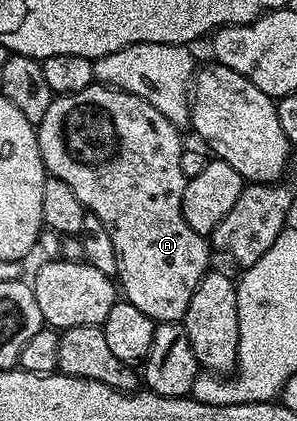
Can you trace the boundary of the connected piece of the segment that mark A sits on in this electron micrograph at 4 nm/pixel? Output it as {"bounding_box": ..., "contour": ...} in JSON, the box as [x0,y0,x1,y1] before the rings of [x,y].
{"bounding_box":[36,84,210,324],"contour":[[[93,84],[87,86],[82,92],[53,97],[50,108],[46,108],[46,116],[42,116],[42,120],[36,126],[36,139],[38,140],[40,155],[44,161],[45,171],[51,177],[70,184],[74,196],[78,196],[78,200],[83,204],[85,211],[98,216],[98,220],[102,220],[102,224],[106,224],[106,232],[110,232],[110,240],[114,243],[114,256],[118,256],[116,278],[123,297],[130,304],[134,304],[134,308],[146,312],[146,316],[150,316],[153,322],[157,324],[180,322],[183,319],[186,308],[190,308],[190,296],[194,296],[198,284],[210,270],[210,266],[208,266],[209,239],[203,234],[194,232],[194,228],[190,228],[190,224],[186,224],[186,220],[182,216],[182,196],[184,195],[184,183],[186,181],[182,172],[182,156],[186,149],[186,143],[180,139],[180,134],[181,131],[178,127],[170,120],[166,120],[166,116],[162,116],[162,112],[158,112],[158,108],[154,108],[154,104],[146,104],[146,100],[142,100],[138,96],[103,84]]]}

